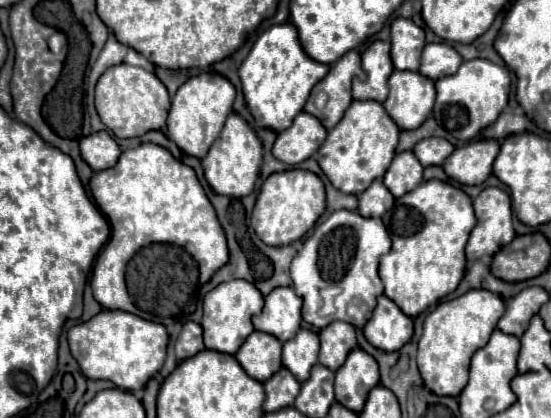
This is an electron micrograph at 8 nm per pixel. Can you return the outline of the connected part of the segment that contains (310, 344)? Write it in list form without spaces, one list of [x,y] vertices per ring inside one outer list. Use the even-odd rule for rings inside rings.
[[[299,329],[297,335],[283,343],[283,365],[303,383],[309,377],[311,367],[317,363],[319,337],[311,329]]]

